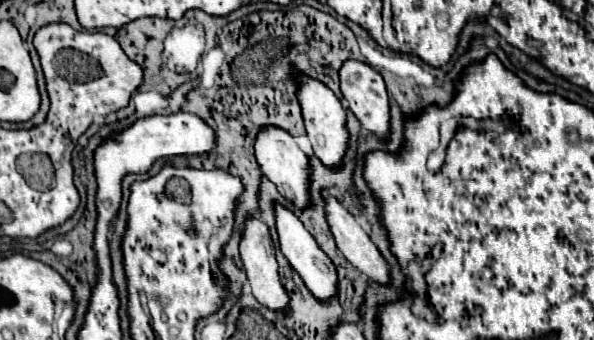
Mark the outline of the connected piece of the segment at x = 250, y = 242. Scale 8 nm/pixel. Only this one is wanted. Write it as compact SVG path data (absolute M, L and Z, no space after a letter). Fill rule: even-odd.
M254 215L246 217L246 221L242 225L242 231L240 231L240 259L242 259L244 271L248 275L248 283L250 283L252 295L262 305L266 305L268 309L286 309L288 307L288 295L284 293L284 287L280 285L272 237L268 233L268 227Z

